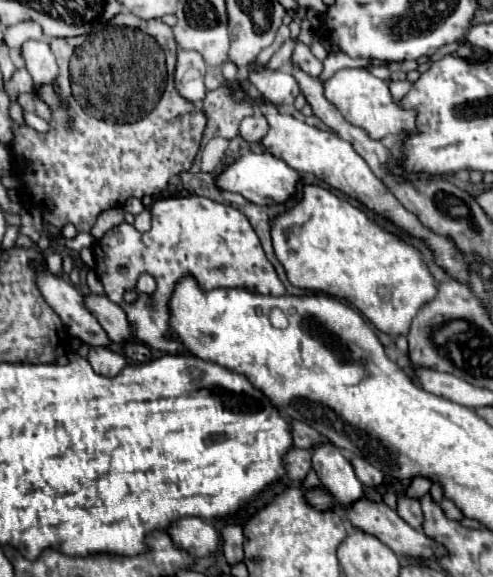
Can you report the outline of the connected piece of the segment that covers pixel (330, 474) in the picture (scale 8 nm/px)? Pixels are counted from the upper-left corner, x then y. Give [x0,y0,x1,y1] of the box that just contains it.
[313,443,365,507]

